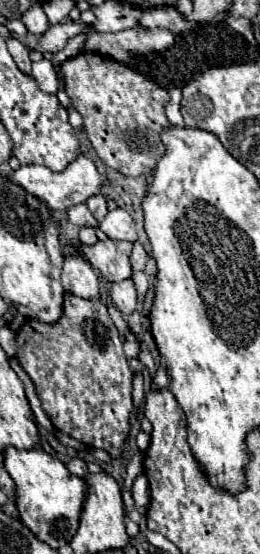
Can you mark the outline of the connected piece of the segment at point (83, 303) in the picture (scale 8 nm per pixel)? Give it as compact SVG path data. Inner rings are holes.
M65 295L63 315L55 325L29 319L16 333L16 343L19 345L16 358L35 383L37 397L53 427L83 441L91 449L105 449L113 459L119 457L131 429L133 371L127 365L123 339L113 325L107 307L99 299Z

